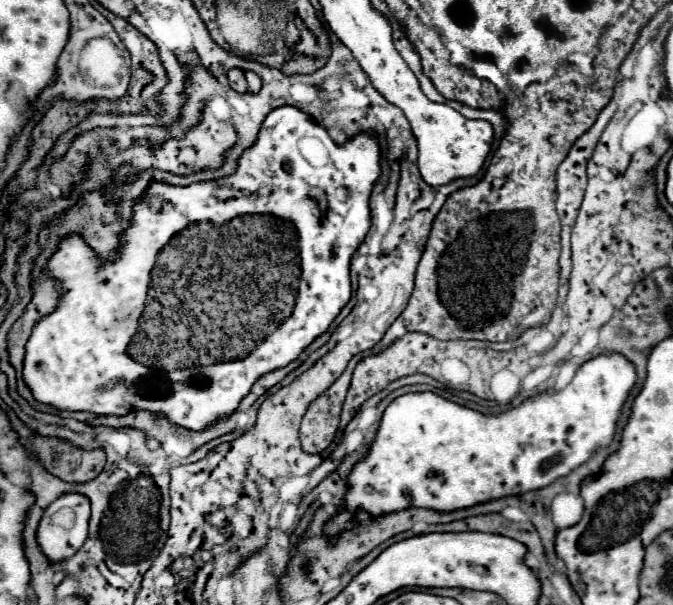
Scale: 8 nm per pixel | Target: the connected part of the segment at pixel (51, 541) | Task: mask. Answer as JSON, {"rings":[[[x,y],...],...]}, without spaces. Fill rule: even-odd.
{"rings":[[[68,492],[64,496],[60,496],[58,500],[54,500],[46,508],[40,528],[38,528],[38,542],[40,542],[40,548],[44,550],[44,554],[52,562],[60,562],[60,560],[76,554],[88,536],[88,520],[90,520],[88,496],[78,494],[78,492]]]}

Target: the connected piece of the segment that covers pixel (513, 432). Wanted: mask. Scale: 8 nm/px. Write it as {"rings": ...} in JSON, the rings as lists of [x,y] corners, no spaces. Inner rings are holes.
{"rings":[[[612,352],[584,362],[566,388],[536,394],[502,414],[482,416],[480,412],[450,402],[434,392],[398,396],[384,410],[368,454],[352,466],[352,472],[348,474],[348,496],[344,496],[344,508],[340,508],[332,520],[324,524],[324,536],[334,542],[342,530],[350,530],[356,508],[364,508],[364,512],[372,512],[372,516],[400,512],[412,506],[432,508],[436,512],[454,512],[482,502],[546,488],[554,480],[584,464],[596,448],[606,448],[612,442],[616,420],[620,418],[622,406],[634,384],[634,364],[626,356]]]}

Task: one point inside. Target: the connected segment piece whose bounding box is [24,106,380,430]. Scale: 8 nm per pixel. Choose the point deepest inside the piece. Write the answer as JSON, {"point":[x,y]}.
{"point":[77,358]}

